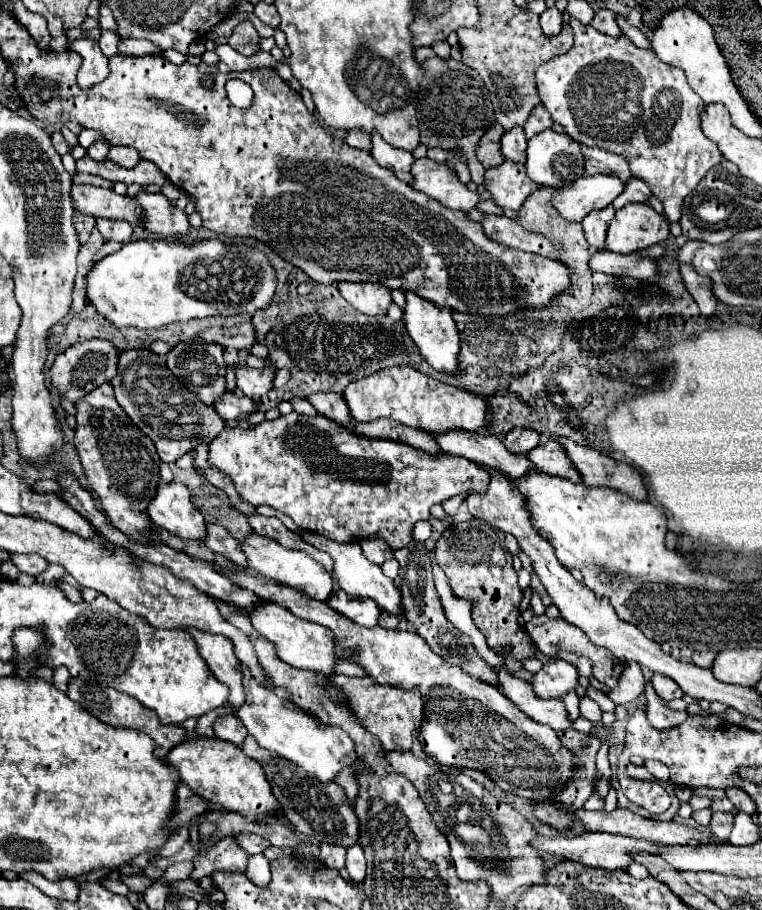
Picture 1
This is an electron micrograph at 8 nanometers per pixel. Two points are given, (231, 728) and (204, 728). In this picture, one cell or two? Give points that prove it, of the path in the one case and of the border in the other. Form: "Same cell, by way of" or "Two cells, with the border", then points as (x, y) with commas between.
Two cells, with the border (215, 736), (213, 732), (213, 726), (216, 722), (216, 719), (218, 719), (218, 717), (220, 717), (220, 715), (223, 714), (235, 714)

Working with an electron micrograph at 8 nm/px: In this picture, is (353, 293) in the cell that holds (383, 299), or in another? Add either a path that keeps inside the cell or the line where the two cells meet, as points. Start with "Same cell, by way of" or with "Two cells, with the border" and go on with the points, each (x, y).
Same cell, by way of (353, 299)

